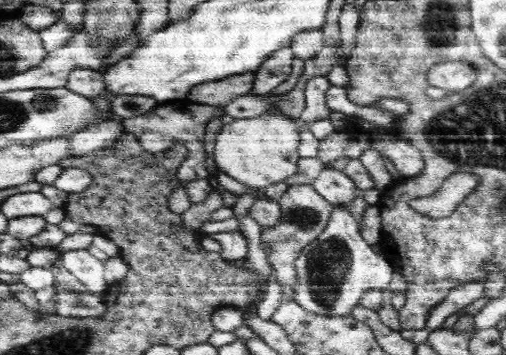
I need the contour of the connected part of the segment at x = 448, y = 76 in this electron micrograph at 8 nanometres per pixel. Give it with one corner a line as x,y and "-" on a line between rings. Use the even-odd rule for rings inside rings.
443,62
427,72
427,84
442,88
449,94
467,89
476,80
478,71
467,62

